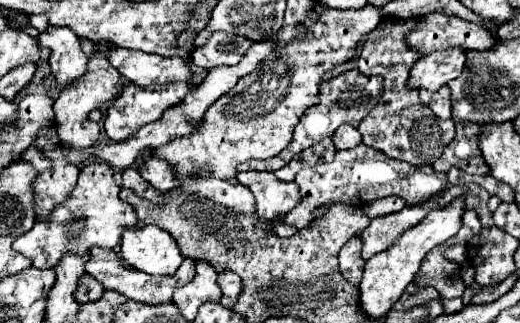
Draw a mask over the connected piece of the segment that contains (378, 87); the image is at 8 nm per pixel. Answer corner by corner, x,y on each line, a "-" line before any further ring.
353,69
353,71
347,71
343,75
337,75
335,79
331,81
325,81
321,83
321,103
311,107
309,111
305,111
305,115
301,117
299,125
295,127
295,133
293,133
293,141
291,145
281,151
277,157
269,159
269,161
247,161
245,165
241,165
241,171
245,169
255,169
255,171
277,171
281,167
285,167
297,153
301,153
303,149
319,143
321,139
325,137
331,137
335,133
335,129
343,123
349,123
353,127
359,127
359,123
375,109
377,105
377,99
381,97
383,93
383,77
367,77
363,75
361,71

